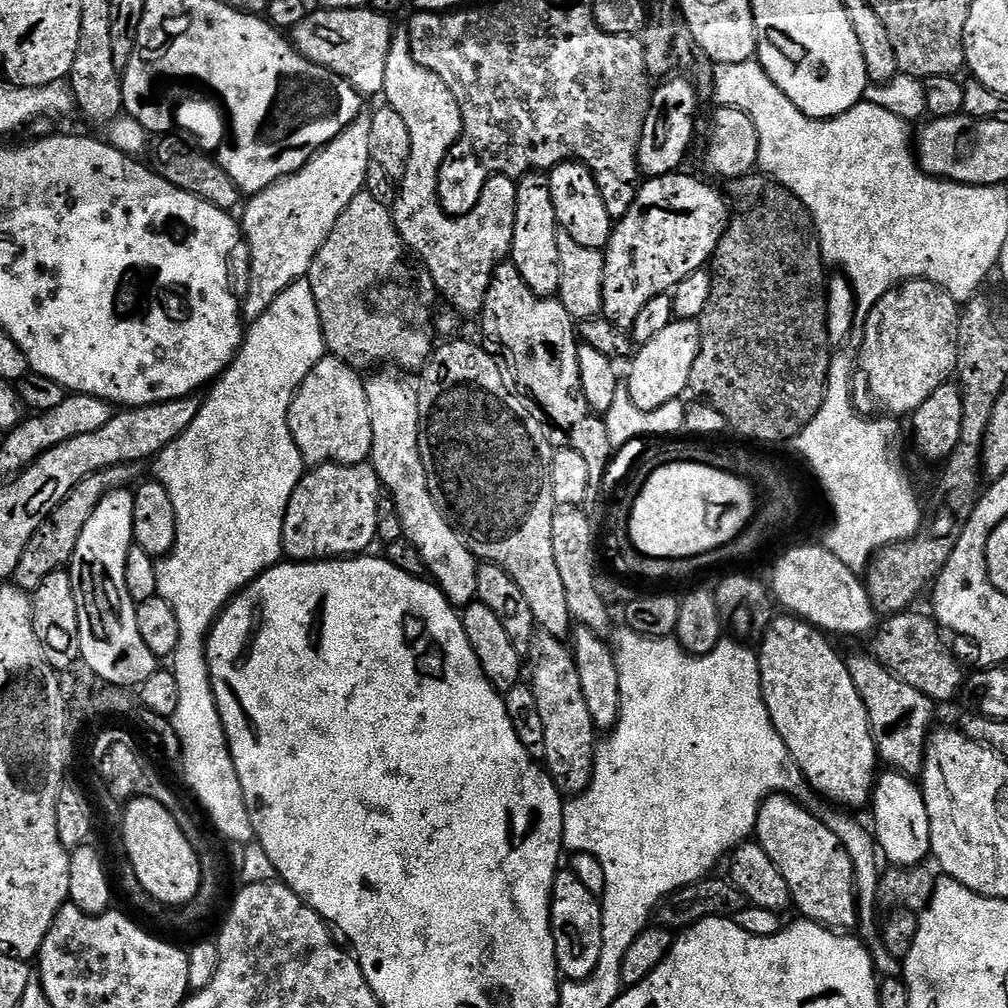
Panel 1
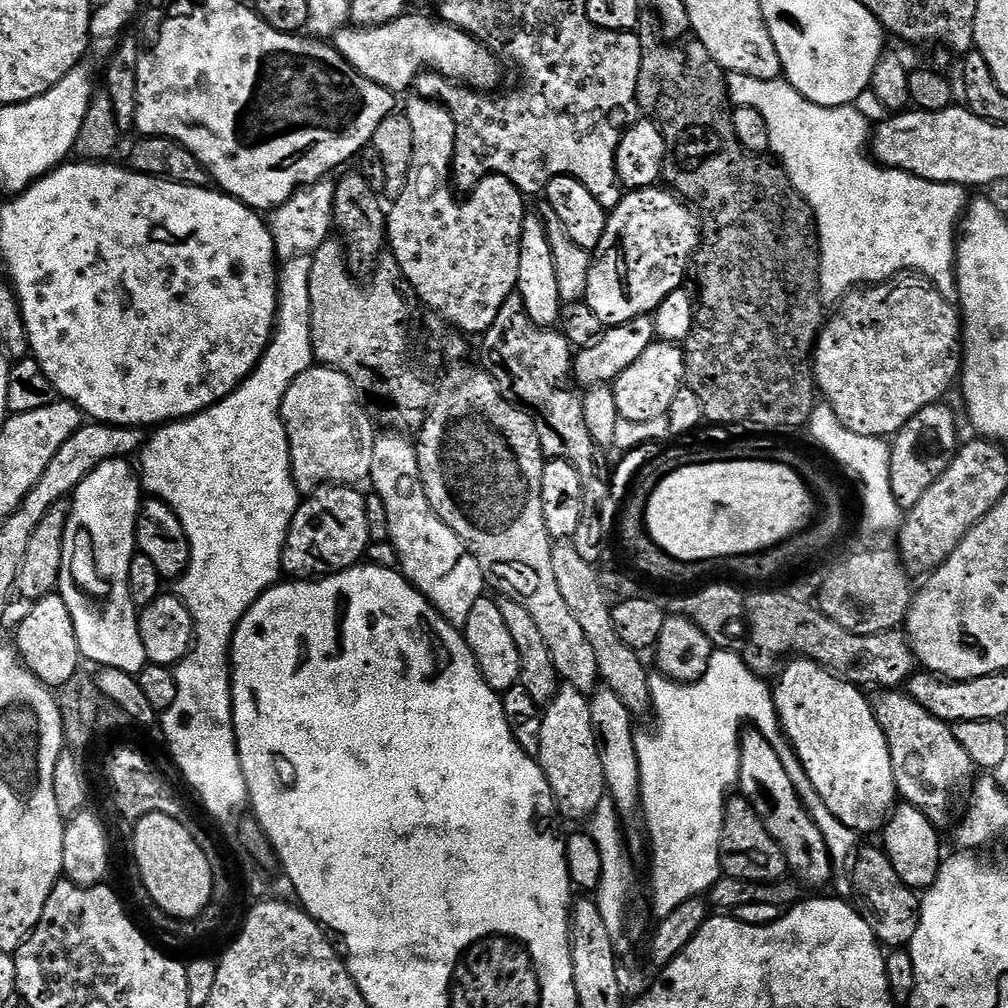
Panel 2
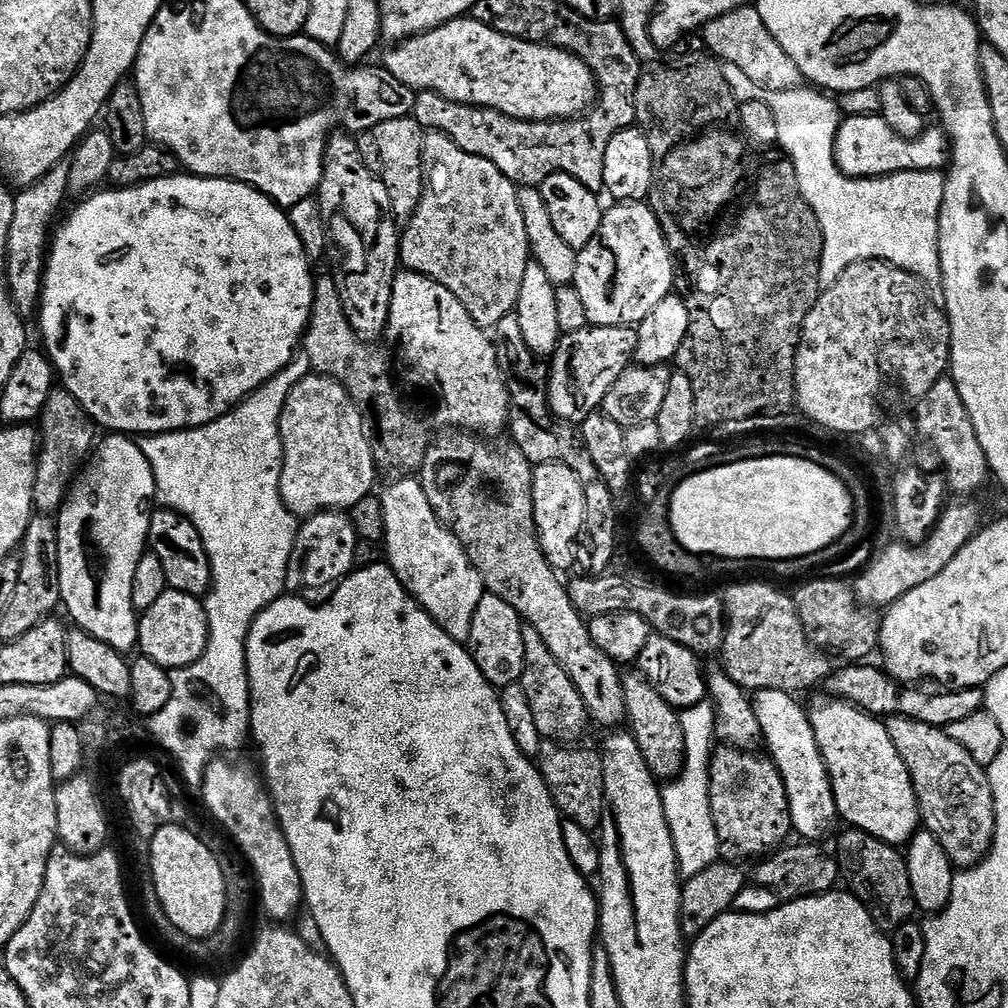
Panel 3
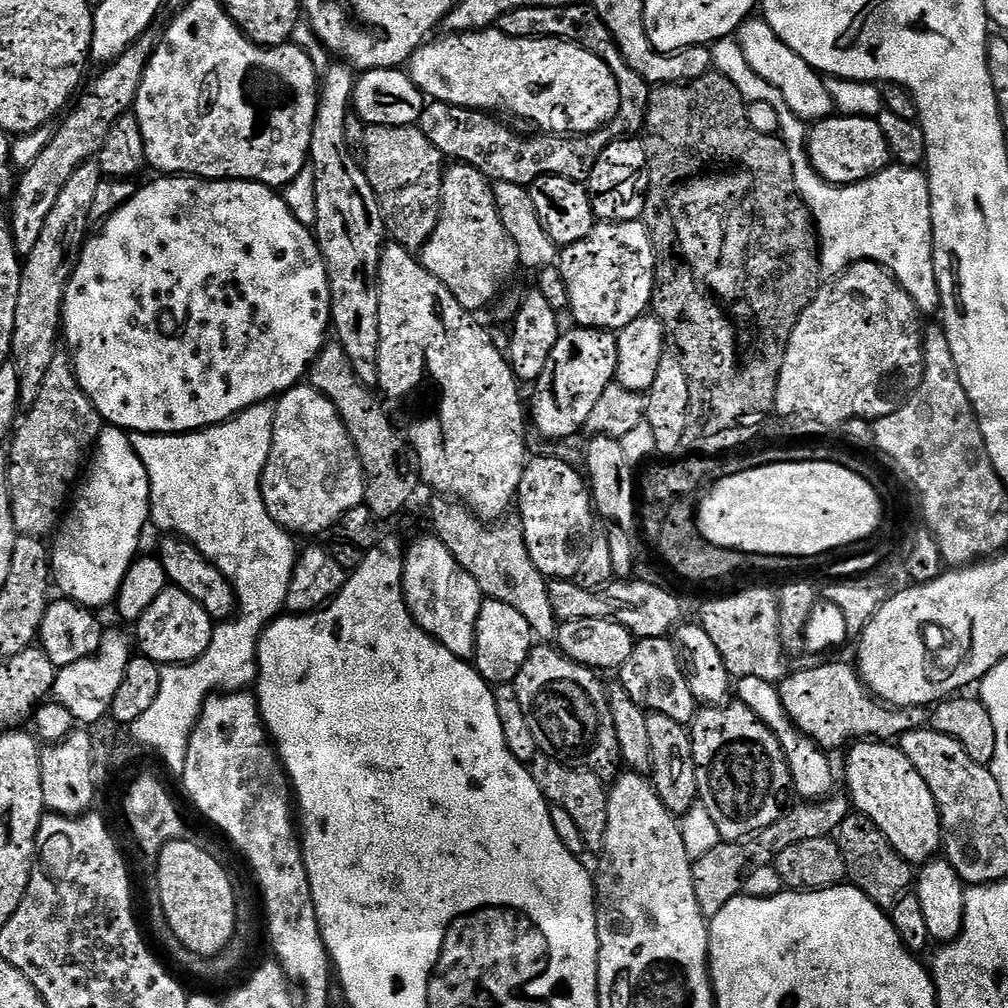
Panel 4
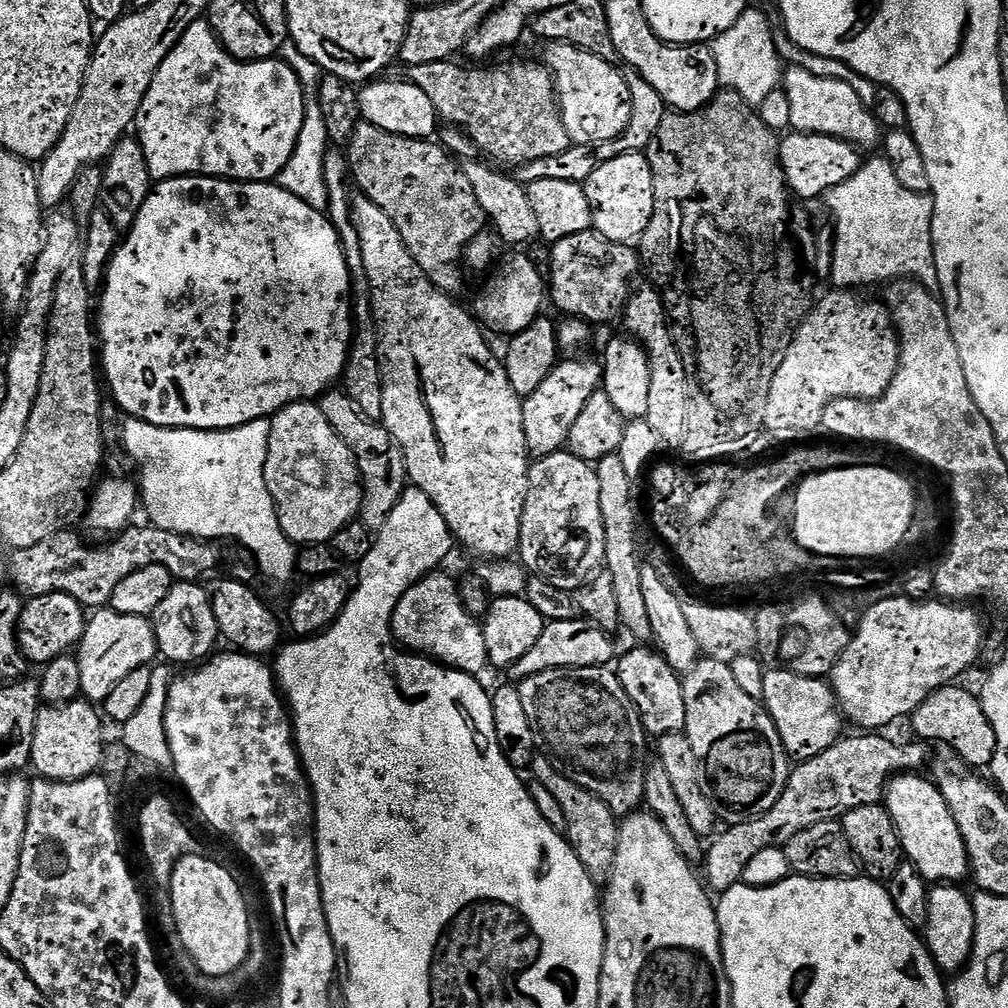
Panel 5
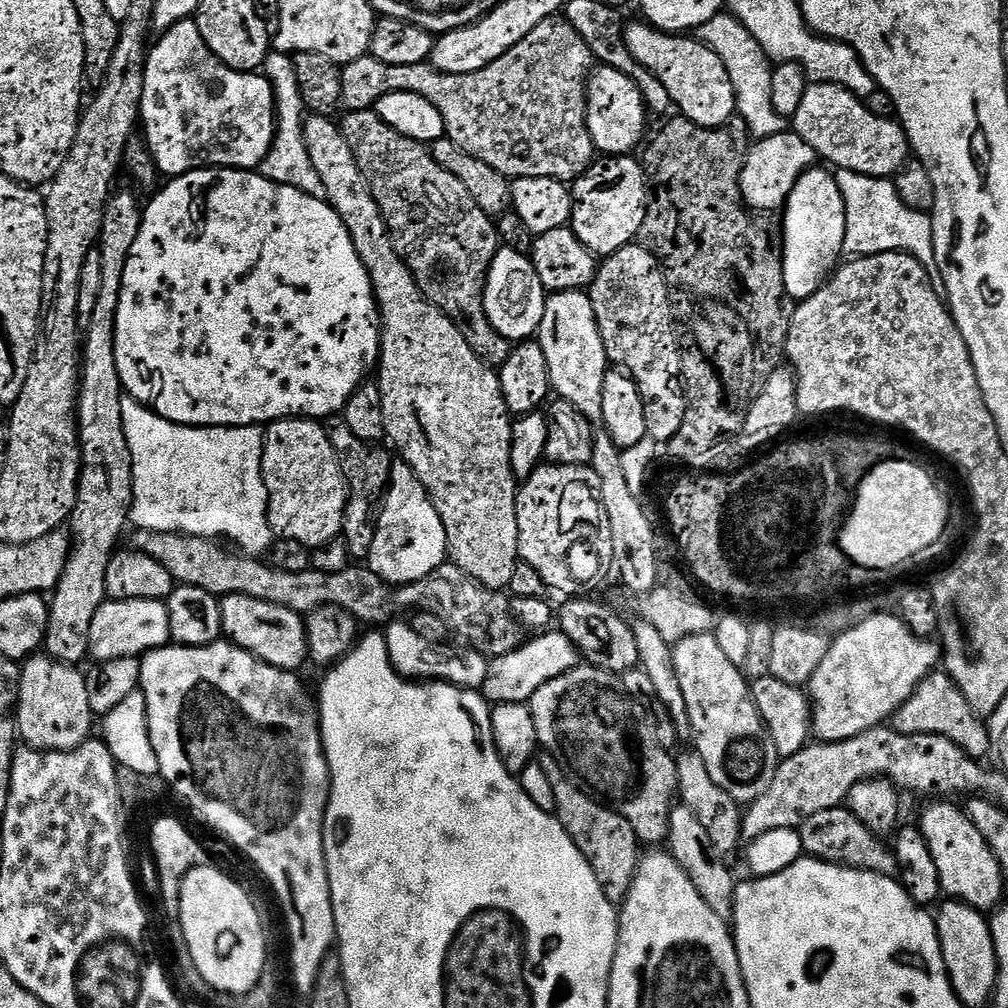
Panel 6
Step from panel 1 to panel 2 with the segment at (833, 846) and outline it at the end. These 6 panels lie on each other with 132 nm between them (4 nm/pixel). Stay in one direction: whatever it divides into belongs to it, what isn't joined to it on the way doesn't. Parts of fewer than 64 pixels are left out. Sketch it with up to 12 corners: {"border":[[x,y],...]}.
{"border":[[740,734],[739,791],[801,885],[832,880],[828,838],[778,750]]}

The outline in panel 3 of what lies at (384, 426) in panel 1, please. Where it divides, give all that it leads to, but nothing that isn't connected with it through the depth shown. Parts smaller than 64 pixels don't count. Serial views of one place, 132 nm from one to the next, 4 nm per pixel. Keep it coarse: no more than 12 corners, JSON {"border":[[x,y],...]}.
{"border":[[419,479],[380,501],[386,563],[467,642],[486,595]]}

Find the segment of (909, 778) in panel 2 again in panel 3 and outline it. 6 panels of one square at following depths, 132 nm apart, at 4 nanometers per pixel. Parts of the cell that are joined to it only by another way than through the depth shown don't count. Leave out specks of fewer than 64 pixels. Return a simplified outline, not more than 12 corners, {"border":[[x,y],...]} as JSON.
{"border":[[886,720],[923,827],[957,869],[996,833],[985,769],[947,731]]}

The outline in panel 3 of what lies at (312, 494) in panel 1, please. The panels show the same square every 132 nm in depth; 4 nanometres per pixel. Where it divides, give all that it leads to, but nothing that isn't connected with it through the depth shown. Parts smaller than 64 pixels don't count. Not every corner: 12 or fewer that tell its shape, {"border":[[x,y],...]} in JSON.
{"border":[[347,511],[296,529],[285,589],[328,588],[357,567]]}

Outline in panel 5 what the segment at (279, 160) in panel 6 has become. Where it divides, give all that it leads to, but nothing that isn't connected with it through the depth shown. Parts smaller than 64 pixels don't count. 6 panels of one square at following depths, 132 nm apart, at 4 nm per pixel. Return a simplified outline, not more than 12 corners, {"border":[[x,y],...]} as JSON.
{"border":[[290,38],[284,63],[303,86],[304,120],[276,183],[325,213],[330,141],[322,70]]}

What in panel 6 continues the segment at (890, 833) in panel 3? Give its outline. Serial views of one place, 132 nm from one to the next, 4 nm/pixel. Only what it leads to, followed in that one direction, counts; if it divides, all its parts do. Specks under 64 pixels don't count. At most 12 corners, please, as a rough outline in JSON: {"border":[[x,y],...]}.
{"border":[[963,807],[918,821],[945,897],[995,909],[1006,878]]}

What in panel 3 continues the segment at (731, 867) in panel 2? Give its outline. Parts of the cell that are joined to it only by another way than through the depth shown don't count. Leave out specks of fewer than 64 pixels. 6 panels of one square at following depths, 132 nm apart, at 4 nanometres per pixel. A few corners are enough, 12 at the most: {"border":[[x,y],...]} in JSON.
{"border":[[756,750],[708,763],[721,857],[767,857],[794,832],[783,778]]}

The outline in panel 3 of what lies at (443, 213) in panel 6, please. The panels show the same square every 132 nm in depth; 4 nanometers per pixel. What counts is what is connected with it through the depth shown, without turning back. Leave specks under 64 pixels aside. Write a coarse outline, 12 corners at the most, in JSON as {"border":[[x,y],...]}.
{"border":[[403,116],[372,129],[390,212],[407,222],[426,187],[426,130]]}

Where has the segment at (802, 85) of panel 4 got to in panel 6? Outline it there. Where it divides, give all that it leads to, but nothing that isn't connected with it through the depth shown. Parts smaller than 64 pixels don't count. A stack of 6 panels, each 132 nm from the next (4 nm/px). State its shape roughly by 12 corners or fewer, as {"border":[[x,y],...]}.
{"border":[[809,83],[790,124],[836,170],[892,178],[910,160],[895,119]]}

